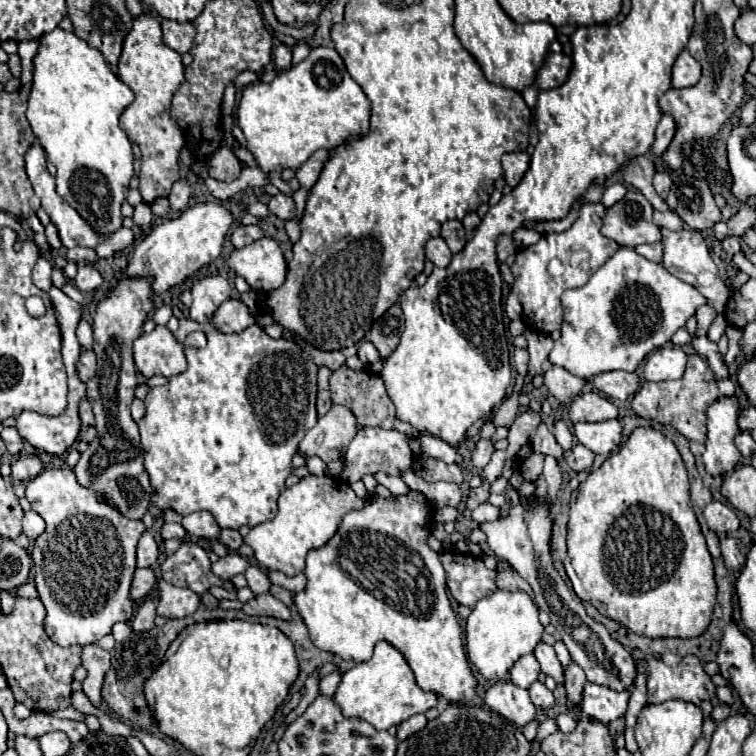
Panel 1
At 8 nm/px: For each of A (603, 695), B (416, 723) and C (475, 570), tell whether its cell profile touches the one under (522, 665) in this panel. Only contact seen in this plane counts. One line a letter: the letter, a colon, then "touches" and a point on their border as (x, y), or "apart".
A: apart
B: apart
C: apart

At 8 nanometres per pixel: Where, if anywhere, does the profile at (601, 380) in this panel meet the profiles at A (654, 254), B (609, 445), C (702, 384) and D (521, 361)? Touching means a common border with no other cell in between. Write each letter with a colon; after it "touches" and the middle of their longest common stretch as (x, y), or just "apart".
A: apart
B: apart
C: touches (634, 392)
D: apart

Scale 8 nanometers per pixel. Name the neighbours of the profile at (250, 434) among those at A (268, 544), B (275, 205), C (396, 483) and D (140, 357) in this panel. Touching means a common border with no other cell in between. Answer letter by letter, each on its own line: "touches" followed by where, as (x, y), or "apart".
A: touches (275, 513)
B: apart
C: apart
D: touches (186, 364)

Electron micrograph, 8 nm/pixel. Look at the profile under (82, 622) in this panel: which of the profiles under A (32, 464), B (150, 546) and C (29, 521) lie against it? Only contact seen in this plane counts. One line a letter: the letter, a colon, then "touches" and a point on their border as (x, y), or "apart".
A: touches (36, 474)
B: touches (136, 548)
C: touches (44, 523)

